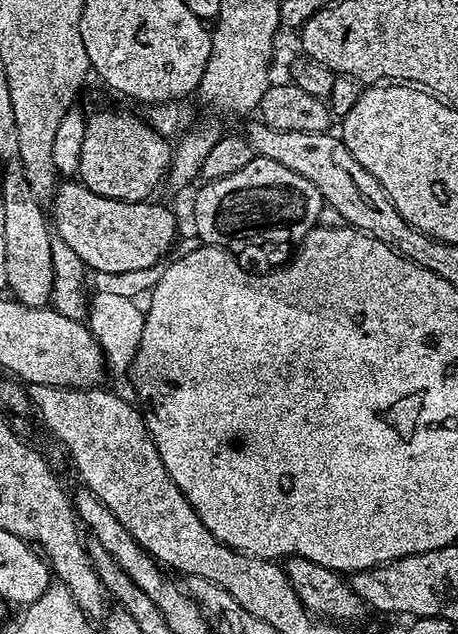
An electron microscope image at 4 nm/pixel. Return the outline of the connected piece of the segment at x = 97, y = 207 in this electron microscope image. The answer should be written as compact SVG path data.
M69 178L58 183L51 201L51 224L56 239L67 242L84 262L86 269L105 276L125 276L128 272L145 272L169 252L177 240L177 216L169 208L154 202L123 202L103 198L88 186Z

